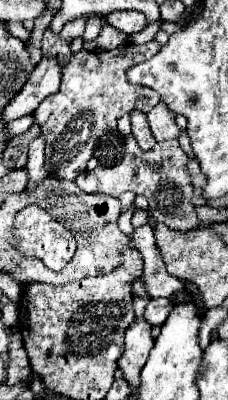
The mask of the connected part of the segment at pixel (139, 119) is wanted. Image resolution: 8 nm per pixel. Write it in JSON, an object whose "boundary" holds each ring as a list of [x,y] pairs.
{"boundary":[[[130,112],[130,116],[132,116],[132,134],[134,134],[136,142],[140,144],[140,148],[146,152],[152,146],[156,146],[156,140],[154,140],[154,136],[150,132],[146,114],[142,114],[142,112]]]}

